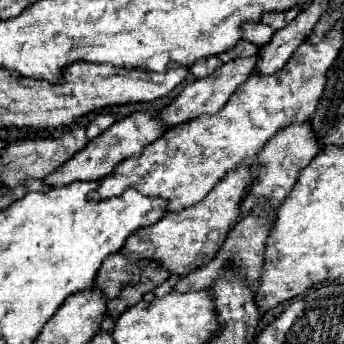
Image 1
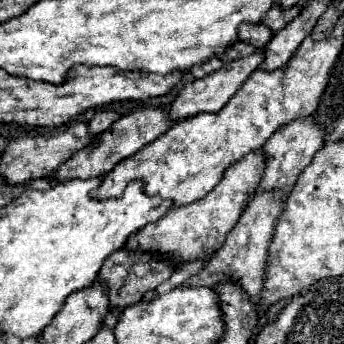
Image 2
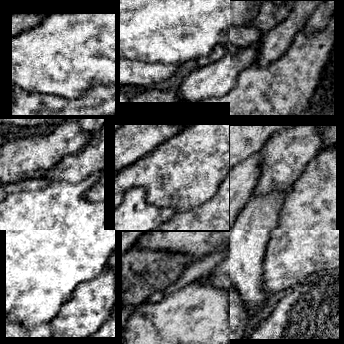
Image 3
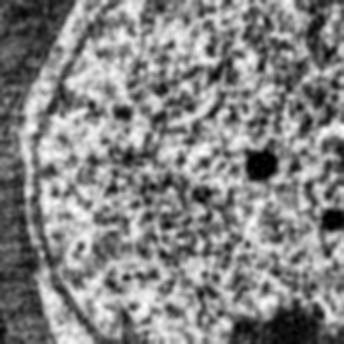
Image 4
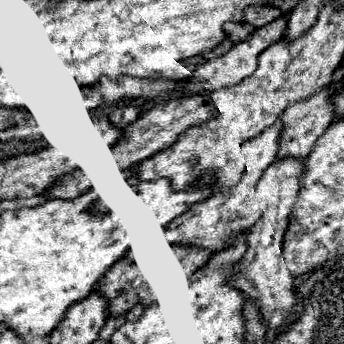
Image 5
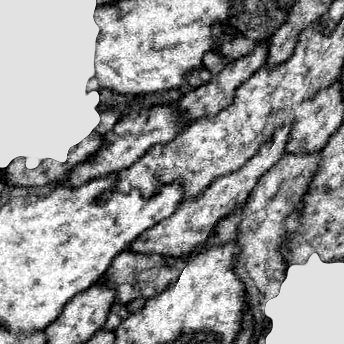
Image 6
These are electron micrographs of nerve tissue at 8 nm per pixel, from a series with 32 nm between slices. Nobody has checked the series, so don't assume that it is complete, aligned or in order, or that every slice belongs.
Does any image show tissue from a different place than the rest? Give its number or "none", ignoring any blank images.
4

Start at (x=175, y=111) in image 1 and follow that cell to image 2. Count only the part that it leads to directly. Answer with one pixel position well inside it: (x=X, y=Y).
(x=209, y=95)

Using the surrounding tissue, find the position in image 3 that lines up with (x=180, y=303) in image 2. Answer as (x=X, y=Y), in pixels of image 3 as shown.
(x=187, y=305)

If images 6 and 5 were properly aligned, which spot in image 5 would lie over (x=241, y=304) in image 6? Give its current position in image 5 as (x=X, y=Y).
(x=247, y=320)

